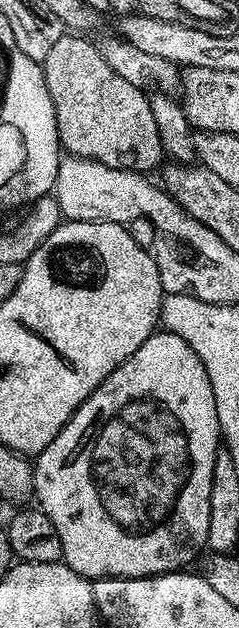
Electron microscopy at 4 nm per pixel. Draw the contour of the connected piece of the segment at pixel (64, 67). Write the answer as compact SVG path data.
M63 33L60 41L52 45L48 57L41 62L56 113L56 129L61 150L71 156L94 159L116 169L150 173L158 162L157 167L163 162L164 152L160 145L160 133L156 133L156 117L152 117L147 92L129 81L124 81L108 65L101 50L97 46L94 48L86 39L89 38L78 33Z

